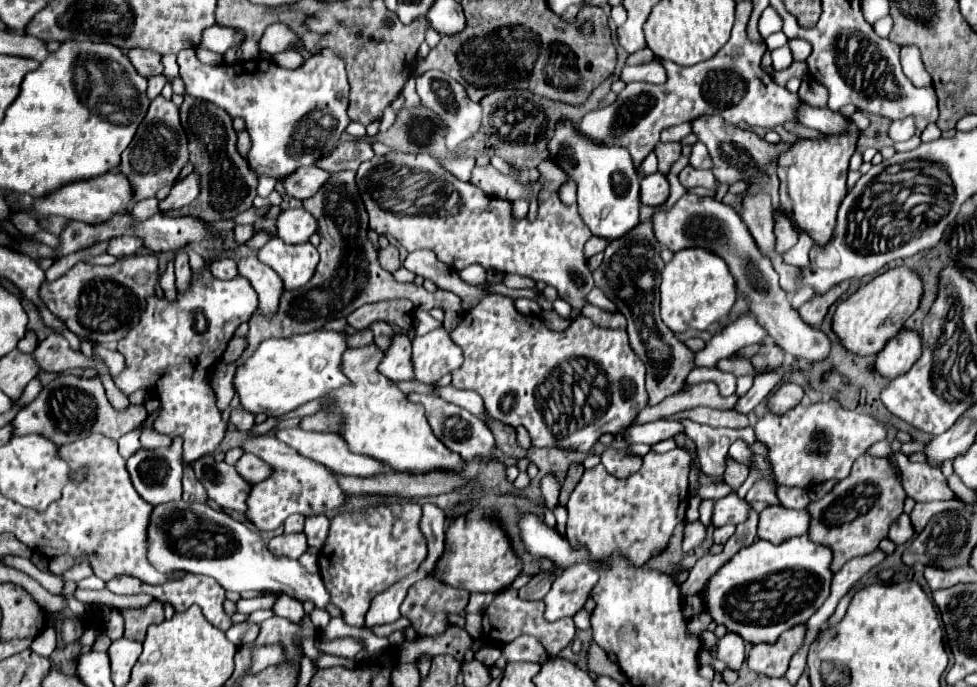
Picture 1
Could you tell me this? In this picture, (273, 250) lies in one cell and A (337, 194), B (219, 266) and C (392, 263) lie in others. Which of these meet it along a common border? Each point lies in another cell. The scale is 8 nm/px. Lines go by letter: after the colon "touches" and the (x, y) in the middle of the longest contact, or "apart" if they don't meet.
A: touches (310, 277)
B: apart
C: apart

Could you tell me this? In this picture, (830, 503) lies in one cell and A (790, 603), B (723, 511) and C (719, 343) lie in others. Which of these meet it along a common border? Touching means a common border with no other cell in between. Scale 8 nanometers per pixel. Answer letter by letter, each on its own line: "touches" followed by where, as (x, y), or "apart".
A: touches (818, 543)
B: apart
C: apart

